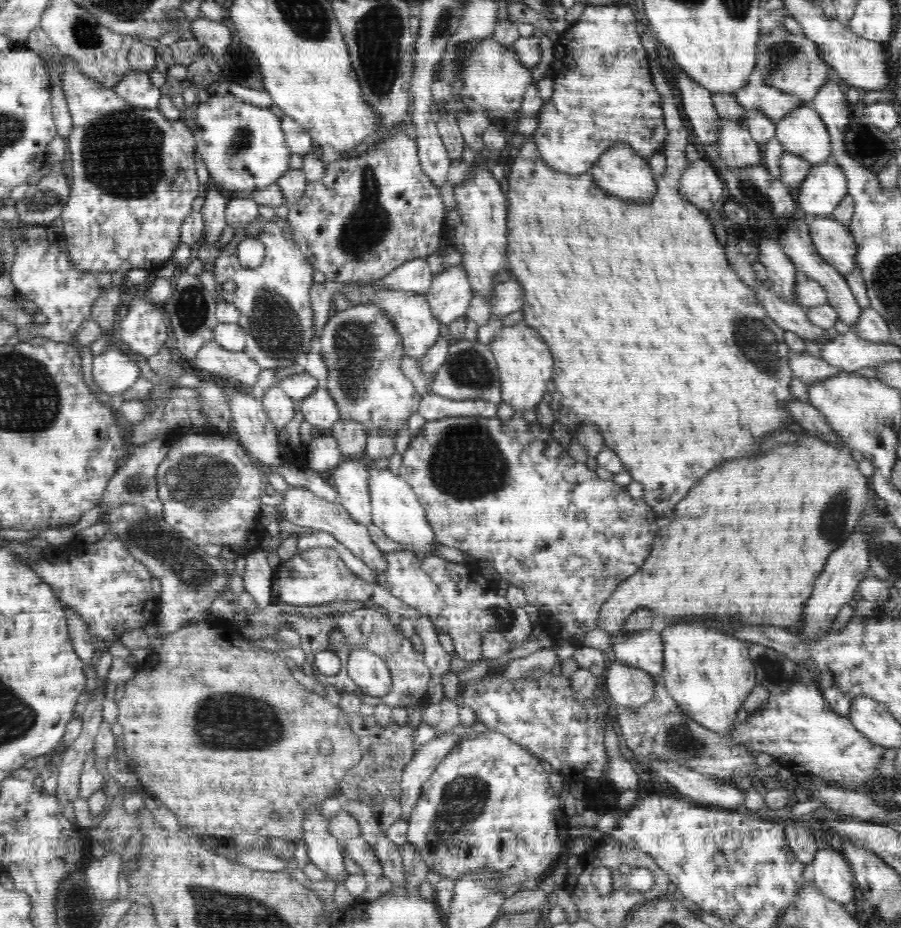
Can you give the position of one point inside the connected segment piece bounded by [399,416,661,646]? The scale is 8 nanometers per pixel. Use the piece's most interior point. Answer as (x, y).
(505, 491)

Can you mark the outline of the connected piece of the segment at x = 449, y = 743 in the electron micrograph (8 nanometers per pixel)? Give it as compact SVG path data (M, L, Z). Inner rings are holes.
M439 734L428 742L421 744L412 757L412 760L404 767L401 776L401 816L408 820L412 816L418 799L422 794L422 785L430 778L444 758L466 736L459 737L455 734Z

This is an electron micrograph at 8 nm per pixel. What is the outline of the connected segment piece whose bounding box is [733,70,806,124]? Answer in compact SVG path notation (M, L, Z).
M756 70L750 74L748 84L736 91L733 98L746 114L752 110L760 111L770 117L774 124L796 108L806 105L794 95L764 84L762 75Z

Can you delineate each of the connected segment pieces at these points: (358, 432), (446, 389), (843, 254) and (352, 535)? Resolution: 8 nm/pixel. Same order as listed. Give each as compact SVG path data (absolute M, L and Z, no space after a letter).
M339 417L329 433L334 435L334 438L338 441L342 456L355 458L358 453L365 450L367 443L366 429L364 429L364 425L360 425L356 421Z
M466 338L451 342L444 364L434 373L431 392L452 400L486 399L499 404L501 384L497 362L489 344Z
M832 215L813 217L809 219L809 233L816 252L842 275L857 268L857 244L847 225Z
M289 485L283 494L281 503L285 508L285 518L294 529L303 532L312 530L312 532L323 531L328 533L350 550L354 556L361 559L369 569L376 570L379 573L388 568L385 554L376 547L376 544L372 543L367 526L352 520L348 511L339 502L328 502L325 498L306 488Z

